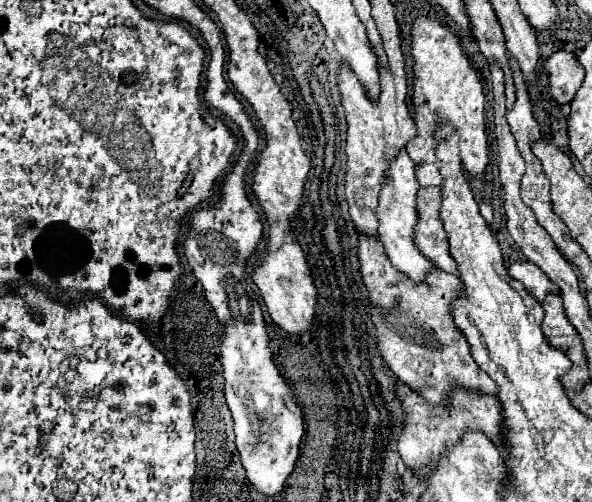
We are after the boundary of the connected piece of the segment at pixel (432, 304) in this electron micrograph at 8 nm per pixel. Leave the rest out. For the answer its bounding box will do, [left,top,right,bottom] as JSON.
[356,229,496,407]

